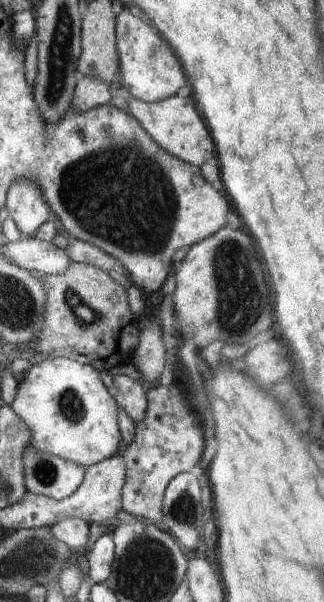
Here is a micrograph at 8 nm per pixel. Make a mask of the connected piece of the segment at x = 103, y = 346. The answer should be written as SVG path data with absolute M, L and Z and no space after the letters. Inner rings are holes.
M72 262L66 273L46 275L39 281L48 299L44 305L44 325L32 343L35 351L49 358L66 357L90 365L100 375L130 361L138 345L138 321L129 307L125 288L109 273L92 265ZM92 311L98 315L98 321L94 323Z

